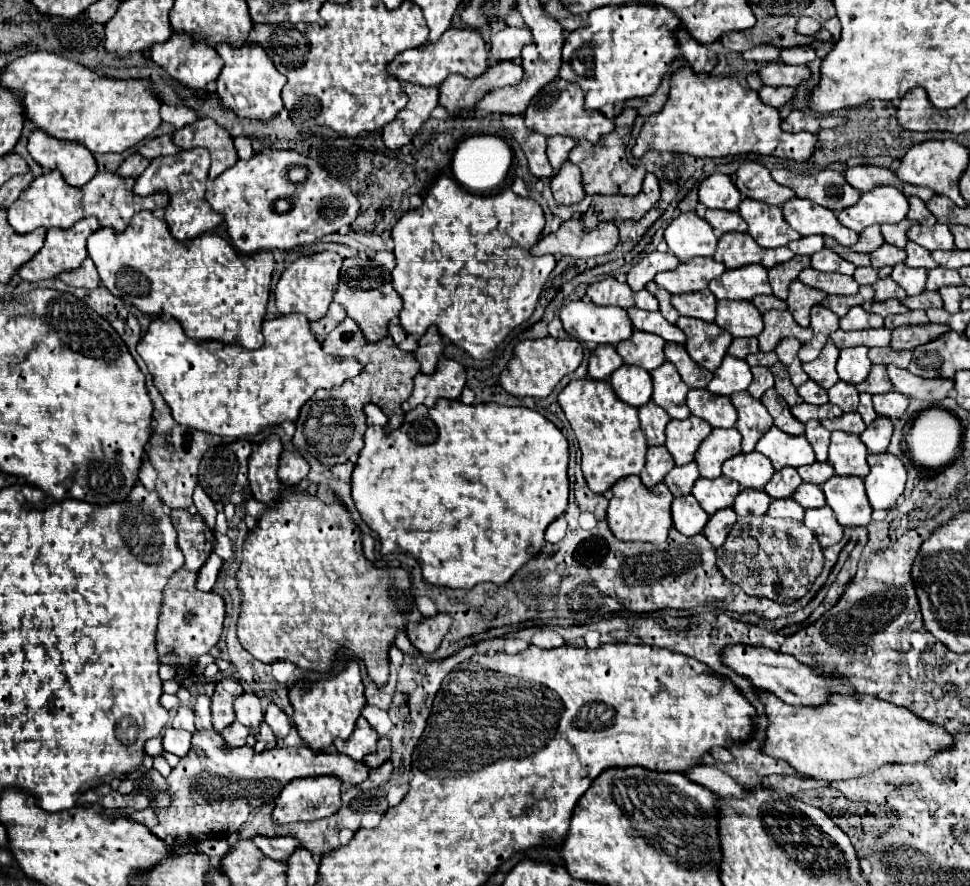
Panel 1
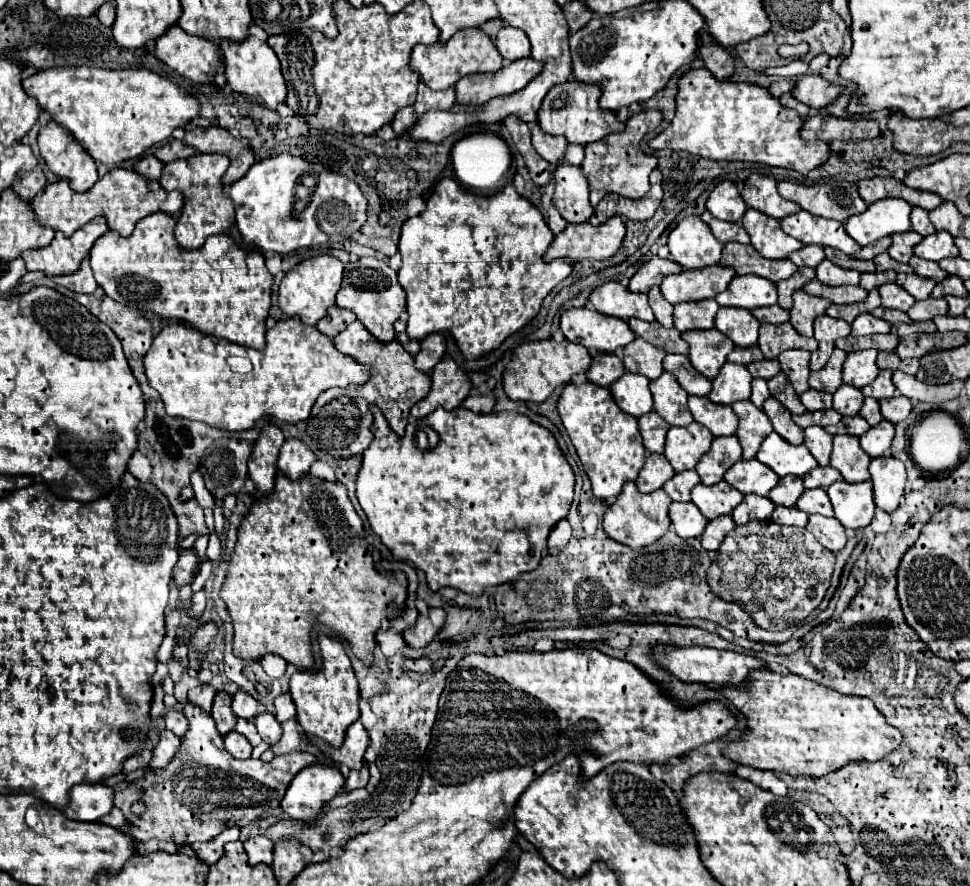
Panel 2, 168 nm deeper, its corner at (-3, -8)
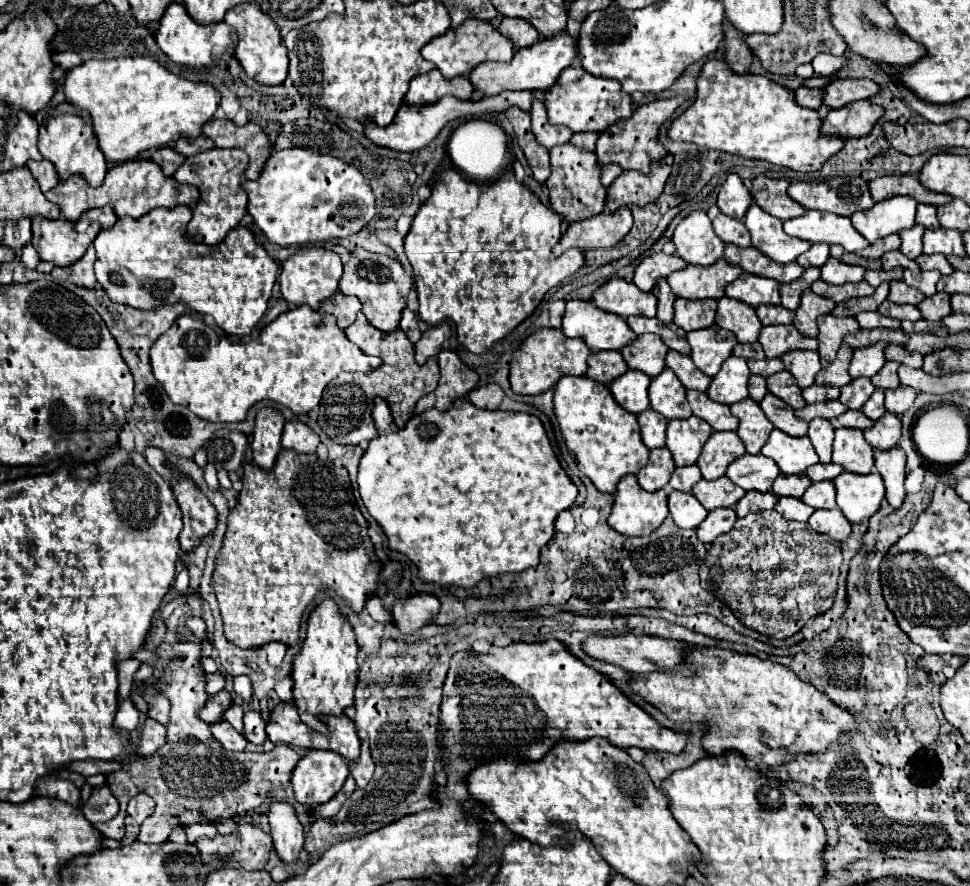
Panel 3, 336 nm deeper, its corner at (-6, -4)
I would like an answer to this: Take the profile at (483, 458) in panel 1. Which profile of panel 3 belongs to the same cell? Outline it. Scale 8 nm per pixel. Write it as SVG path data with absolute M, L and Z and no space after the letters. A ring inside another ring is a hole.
M379 397L379 399L375 399L373 419L375 419L375 427L377 427L377 437L373 441L369 441L369 447L363 453L361 463L359 463L357 483L359 483L361 499L363 499L365 507L369 509L371 517L381 525L383 533L387 535L389 549L399 551L405 557L409 557L417 565L421 581L469 589L469 587L477 585L481 579L495 577L501 573L519 573L519 571L525 571L531 565L539 563L541 547L547 545L549 539L555 535L557 515L575 503L577 487L571 483L571 479L561 469L561 465L551 449L551 443L545 435L545 429L535 415L515 413L515 411L489 411L489 409L475 407L469 399L455 399L453 407L449 411L425 411L423 415L411 417L403 429L397 429L385 399Z

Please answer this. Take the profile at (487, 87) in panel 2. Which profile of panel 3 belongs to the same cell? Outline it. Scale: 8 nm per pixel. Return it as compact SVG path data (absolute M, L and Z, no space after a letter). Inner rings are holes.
M567 29L559 31L553 37L543 37L531 47L523 47L515 53L515 57L509 63L495 63L495 61L485 61L479 67L475 67L469 75L473 87L477 91L483 91L485 95L499 95L505 89L511 91L533 91L533 93L545 93L551 89L551 85L557 81L559 73L573 65L577 57L577 37L571 35Z

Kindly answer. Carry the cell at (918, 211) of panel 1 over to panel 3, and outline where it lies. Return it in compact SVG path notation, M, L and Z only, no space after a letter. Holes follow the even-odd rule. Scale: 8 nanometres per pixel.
M919 205L917 207L917 217L915 221L923 225L925 229L939 229L939 219L937 219L937 207L933 205Z

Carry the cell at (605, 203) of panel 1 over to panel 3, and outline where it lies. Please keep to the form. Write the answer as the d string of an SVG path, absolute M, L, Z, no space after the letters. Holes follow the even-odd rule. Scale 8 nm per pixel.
M667 155L651 165L651 173L623 171L607 189L607 209L615 211L619 207L647 205L653 203L661 193L663 185L671 173L673 155Z

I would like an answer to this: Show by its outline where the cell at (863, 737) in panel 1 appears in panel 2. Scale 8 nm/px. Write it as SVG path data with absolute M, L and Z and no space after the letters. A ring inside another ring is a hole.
M762 669L756 671L742 685L724 687L722 693L748 719L748 733L740 739L740 743L730 743L724 749L724 755L740 765L748 765L754 769L768 769L794 777L824 777L854 761L880 761L904 741L902 733L886 721L886 717L868 697L844 695L830 687L816 685L814 681L806 681L798 675L780 675Z

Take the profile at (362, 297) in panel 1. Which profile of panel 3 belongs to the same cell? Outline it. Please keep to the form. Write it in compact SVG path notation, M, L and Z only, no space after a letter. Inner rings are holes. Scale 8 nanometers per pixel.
M355 249L351 259L345 263L343 277L339 281L339 291L345 295L355 295L363 303L363 313L367 321L379 331L395 331L399 327L401 311L407 305L407 293L411 291L413 281L405 275L401 263L393 257L371 253L365 249Z

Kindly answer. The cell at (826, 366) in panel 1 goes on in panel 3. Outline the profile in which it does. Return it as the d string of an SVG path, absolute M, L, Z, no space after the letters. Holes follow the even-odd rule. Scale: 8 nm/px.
M843 343L841 349L837 351L835 361L829 367L825 367L825 369L821 369L817 373L815 383L817 385L835 385L835 387L847 385L851 381L851 377L847 373L847 367L851 363L851 357L853 357L853 349L847 343Z

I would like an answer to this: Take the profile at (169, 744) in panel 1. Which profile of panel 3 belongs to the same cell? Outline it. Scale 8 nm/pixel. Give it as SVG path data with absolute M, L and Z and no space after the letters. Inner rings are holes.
M145 719L139 733L139 743L135 745L137 755L153 755L165 743L165 727L153 719Z

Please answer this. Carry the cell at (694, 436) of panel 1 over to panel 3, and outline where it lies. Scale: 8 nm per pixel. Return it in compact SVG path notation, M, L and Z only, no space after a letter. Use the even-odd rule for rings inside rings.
M689 417L683 421L669 421L667 425L667 449L673 455L677 467L693 465L701 453L701 447L713 433L711 425L699 417Z

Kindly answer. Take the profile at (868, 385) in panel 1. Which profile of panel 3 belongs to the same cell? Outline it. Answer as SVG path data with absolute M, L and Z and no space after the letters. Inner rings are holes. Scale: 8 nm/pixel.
M887 361L883 365L883 369L871 377L871 381L875 383L877 389L897 389L901 383L899 383L899 377L897 377L897 367L899 363L897 361Z

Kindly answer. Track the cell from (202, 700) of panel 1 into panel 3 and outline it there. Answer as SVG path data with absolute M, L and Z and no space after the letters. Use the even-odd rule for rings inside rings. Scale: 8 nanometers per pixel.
M221 673L207 675L207 693L213 695L215 691L221 691L225 687L225 677Z

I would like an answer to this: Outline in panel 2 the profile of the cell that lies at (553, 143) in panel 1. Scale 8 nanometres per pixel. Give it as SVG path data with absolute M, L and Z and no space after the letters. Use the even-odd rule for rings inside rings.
M536 125L532 129L532 143L536 147L536 151L552 165L558 165L566 153L568 141L564 137L552 137L552 135L544 135L540 131L540 127Z

